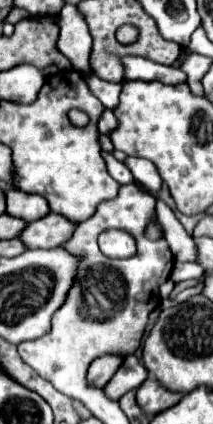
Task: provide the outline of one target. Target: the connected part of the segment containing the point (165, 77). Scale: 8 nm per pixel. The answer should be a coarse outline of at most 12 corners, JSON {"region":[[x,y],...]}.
{"region":[[122,58],[124,80],[186,82],[182,70],[150,62]]}

